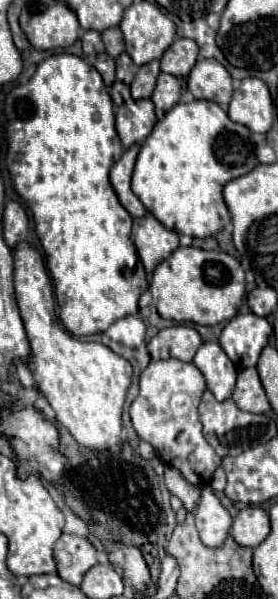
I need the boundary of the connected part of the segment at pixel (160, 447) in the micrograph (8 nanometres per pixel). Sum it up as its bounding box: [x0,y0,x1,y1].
[130,358,222,486]

